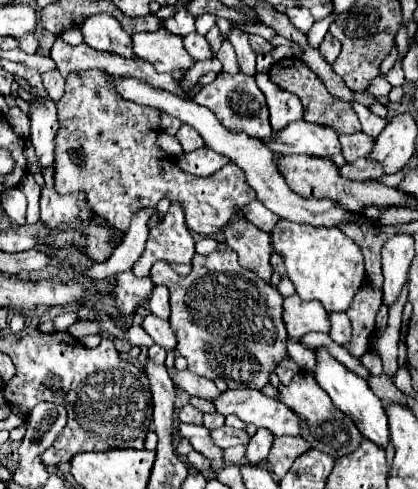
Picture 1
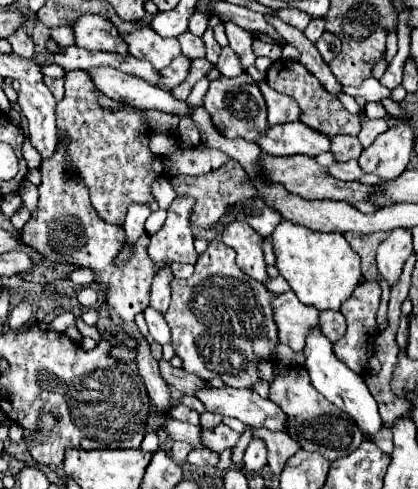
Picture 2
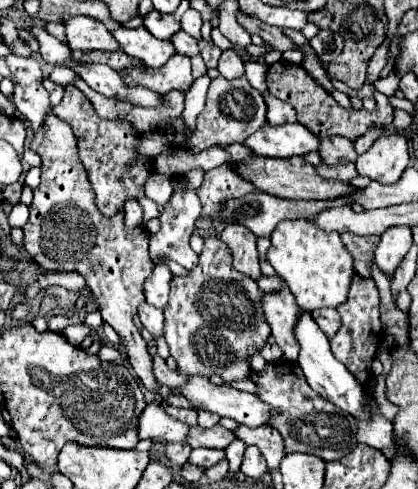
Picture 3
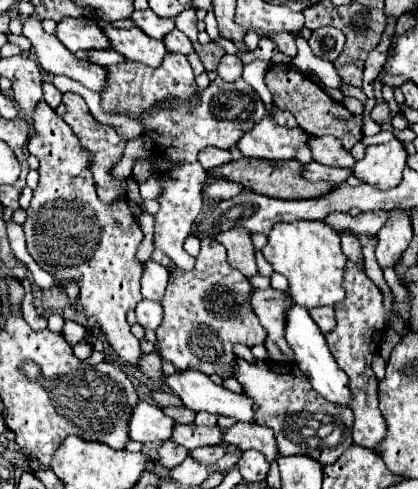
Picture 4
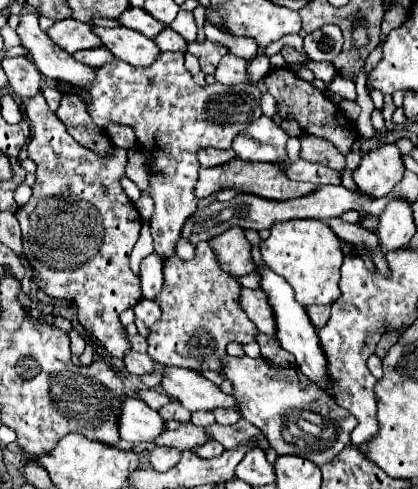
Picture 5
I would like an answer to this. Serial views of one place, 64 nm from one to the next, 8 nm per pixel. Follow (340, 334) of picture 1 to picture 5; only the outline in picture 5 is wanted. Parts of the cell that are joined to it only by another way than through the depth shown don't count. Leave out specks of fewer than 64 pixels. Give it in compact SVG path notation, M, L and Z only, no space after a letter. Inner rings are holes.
M306 306L306 314L310 318L310 322L320 328L328 322L328 316L330 316L330 306Z

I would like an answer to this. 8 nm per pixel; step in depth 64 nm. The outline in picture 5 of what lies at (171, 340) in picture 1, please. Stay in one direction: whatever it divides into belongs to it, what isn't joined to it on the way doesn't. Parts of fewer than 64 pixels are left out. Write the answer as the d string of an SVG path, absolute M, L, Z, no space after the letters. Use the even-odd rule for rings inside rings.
M140 300L136 306L134 306L134 314L146 324L146 326L152 326L156 320L160 320L162 316L162 310L160 306L154 302L154 300Z

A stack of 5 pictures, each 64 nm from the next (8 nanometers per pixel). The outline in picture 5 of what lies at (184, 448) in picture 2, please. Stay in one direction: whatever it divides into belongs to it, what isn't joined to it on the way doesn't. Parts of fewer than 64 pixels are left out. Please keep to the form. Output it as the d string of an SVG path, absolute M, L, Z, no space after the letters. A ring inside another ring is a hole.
M154 448L150 452L148 460L150 460L150 464L152 464L154 470L168 472L170 468L174 468L178 464L180 456L182 456L182 452L176 450L176 448Z

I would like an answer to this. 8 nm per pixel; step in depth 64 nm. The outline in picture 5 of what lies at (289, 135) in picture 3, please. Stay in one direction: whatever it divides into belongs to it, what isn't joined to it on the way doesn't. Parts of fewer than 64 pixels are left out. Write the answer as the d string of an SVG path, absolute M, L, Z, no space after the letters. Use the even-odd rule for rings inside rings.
M260 116L232 142L232 150L244 162L276 162L286 158L288 136L268 116Z

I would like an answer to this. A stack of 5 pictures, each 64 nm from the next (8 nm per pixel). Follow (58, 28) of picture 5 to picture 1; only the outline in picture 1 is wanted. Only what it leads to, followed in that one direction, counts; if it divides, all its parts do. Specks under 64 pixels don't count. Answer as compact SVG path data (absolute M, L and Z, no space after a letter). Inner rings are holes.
M92 14L82 22L80 32L84 36L84 44L90 48L132 58L132 36L120 28L116 18L108 14Z

